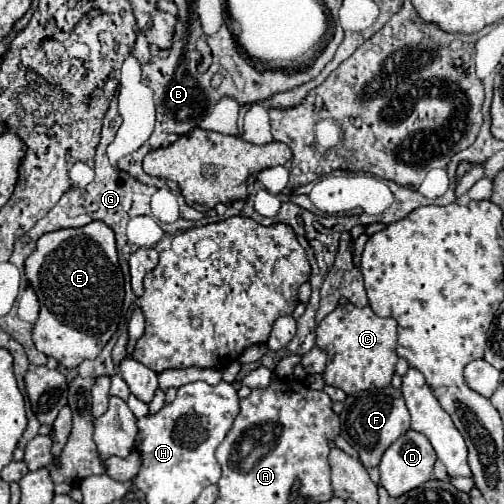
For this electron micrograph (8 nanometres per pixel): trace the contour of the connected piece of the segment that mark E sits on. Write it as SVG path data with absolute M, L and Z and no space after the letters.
M92 221L84 227L78 227L78 229L60 229L60 231L52 231L52 233L46 233L38 239L36 243L36 251L26 259L26 277L30 281L30 285L34 287L36 295L38 295L38 301L40 301L40 317L34 325L34 333L32 333L32 339L34 339L34 345L38 351L42 351L44 355L48 357L54 357L62 367L78 367L84 359L96 359L100 355L100 351L104 349L104 345L108 343L108 339L114 335L114 331L117 331L119 323L121 322L123 301L124 301L124 277L122 277L122 271L120 271L120 265L118 265L118 257L116 257L116 243L114 243L114 233L108 225L104 225L102 221Z

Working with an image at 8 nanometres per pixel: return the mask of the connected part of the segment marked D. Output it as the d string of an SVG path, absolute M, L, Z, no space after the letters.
M410 429L400 439L396 439L382 455L382 461L378 465L380 481L390 497L400 497L406 491L412 491L420 487L422 483L426 483L432 477L434 463L436 463L436 455L434 455L434 447L430 445L430 441L422 433Z

